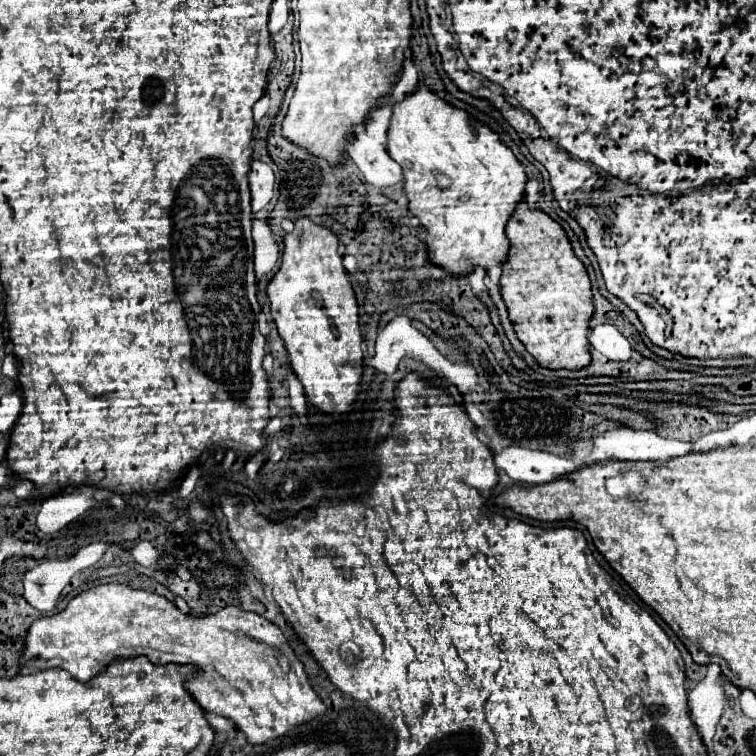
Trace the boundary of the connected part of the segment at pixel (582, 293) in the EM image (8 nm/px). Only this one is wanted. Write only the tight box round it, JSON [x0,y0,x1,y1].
[500,200,594,370]

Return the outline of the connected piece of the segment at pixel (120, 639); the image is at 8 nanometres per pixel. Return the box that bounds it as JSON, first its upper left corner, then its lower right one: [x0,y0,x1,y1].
[20,584,326,744]

